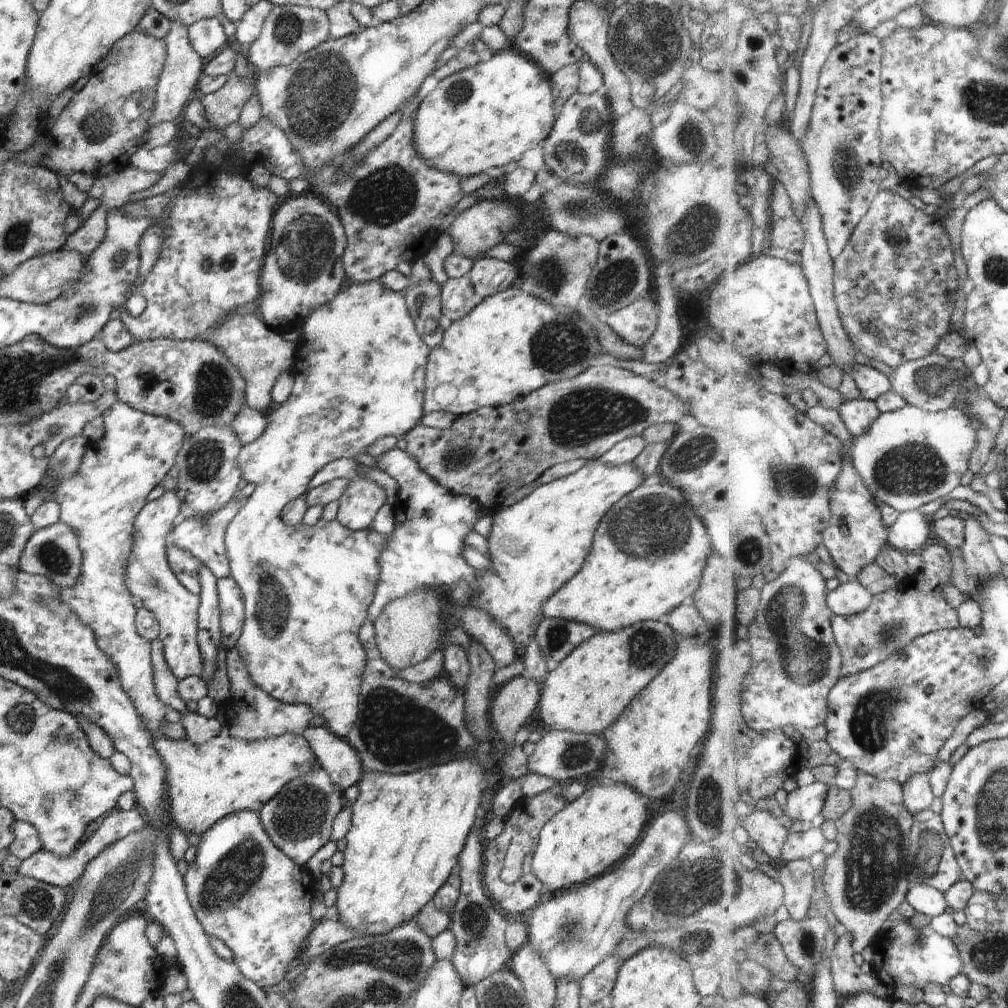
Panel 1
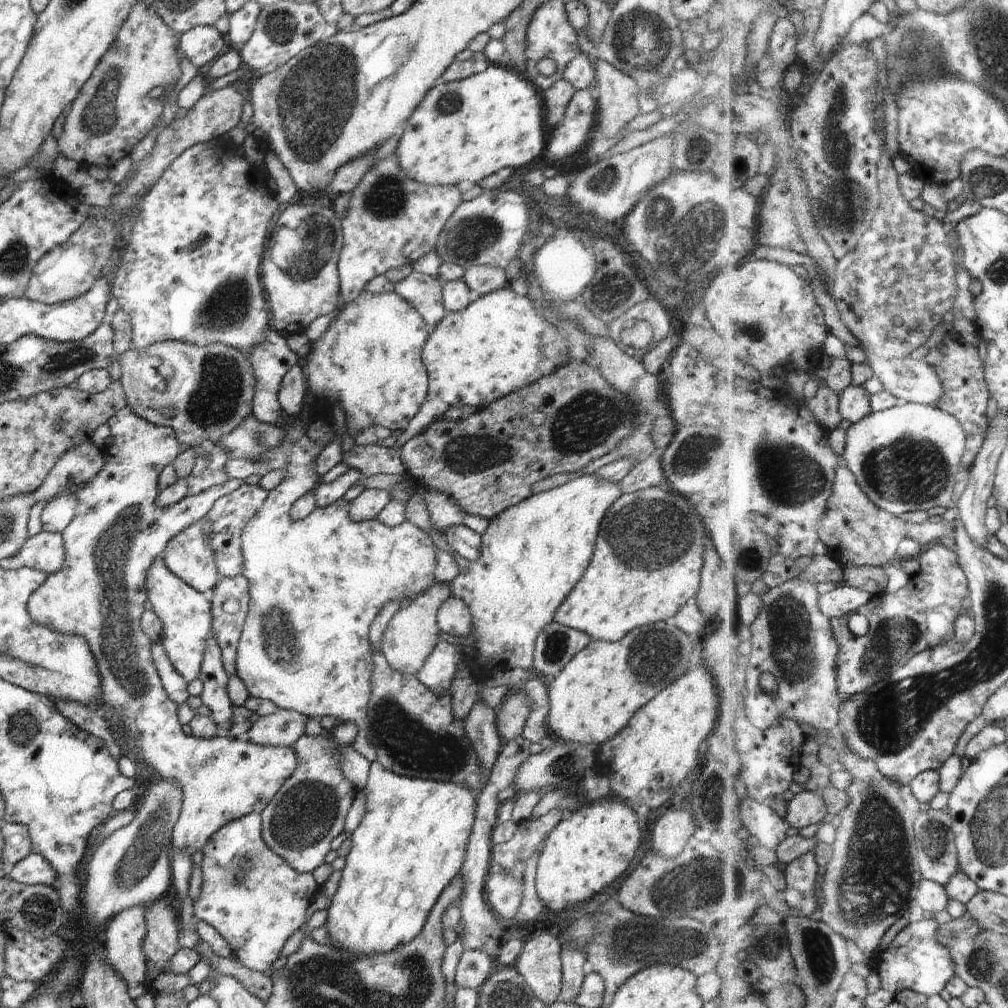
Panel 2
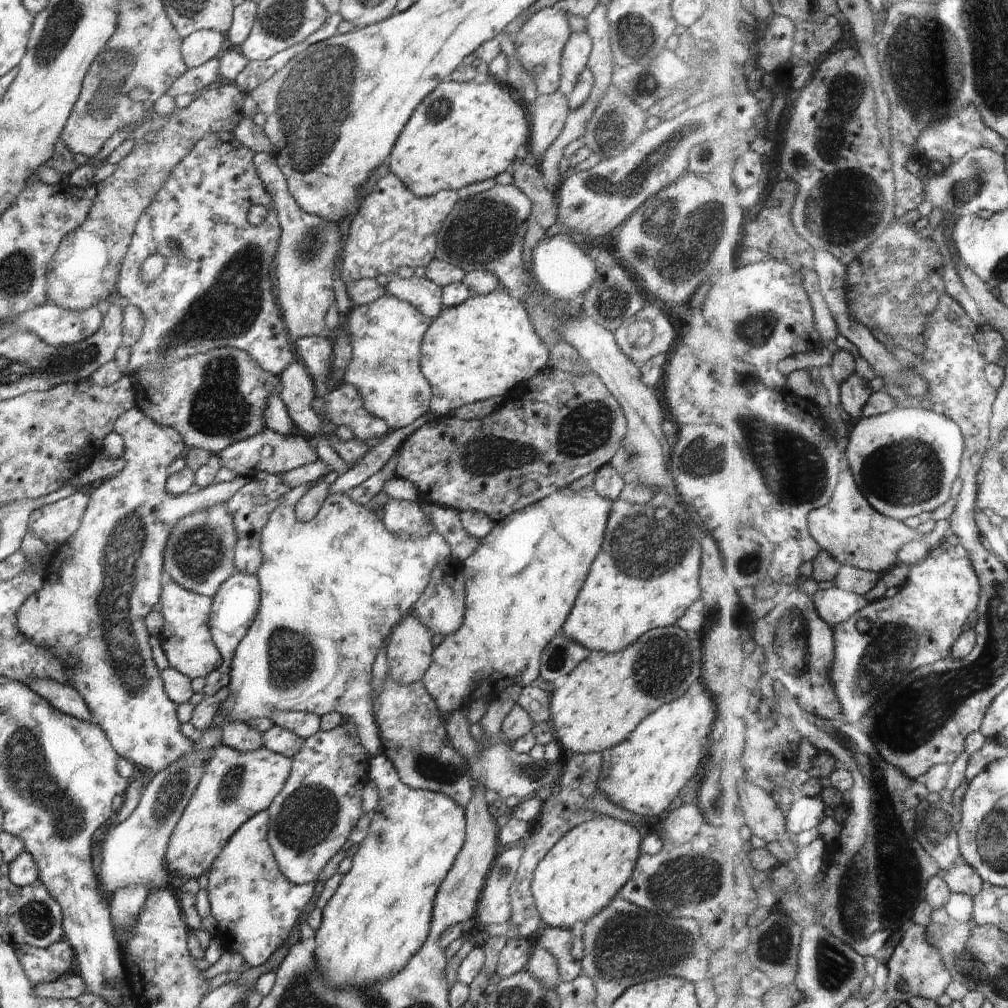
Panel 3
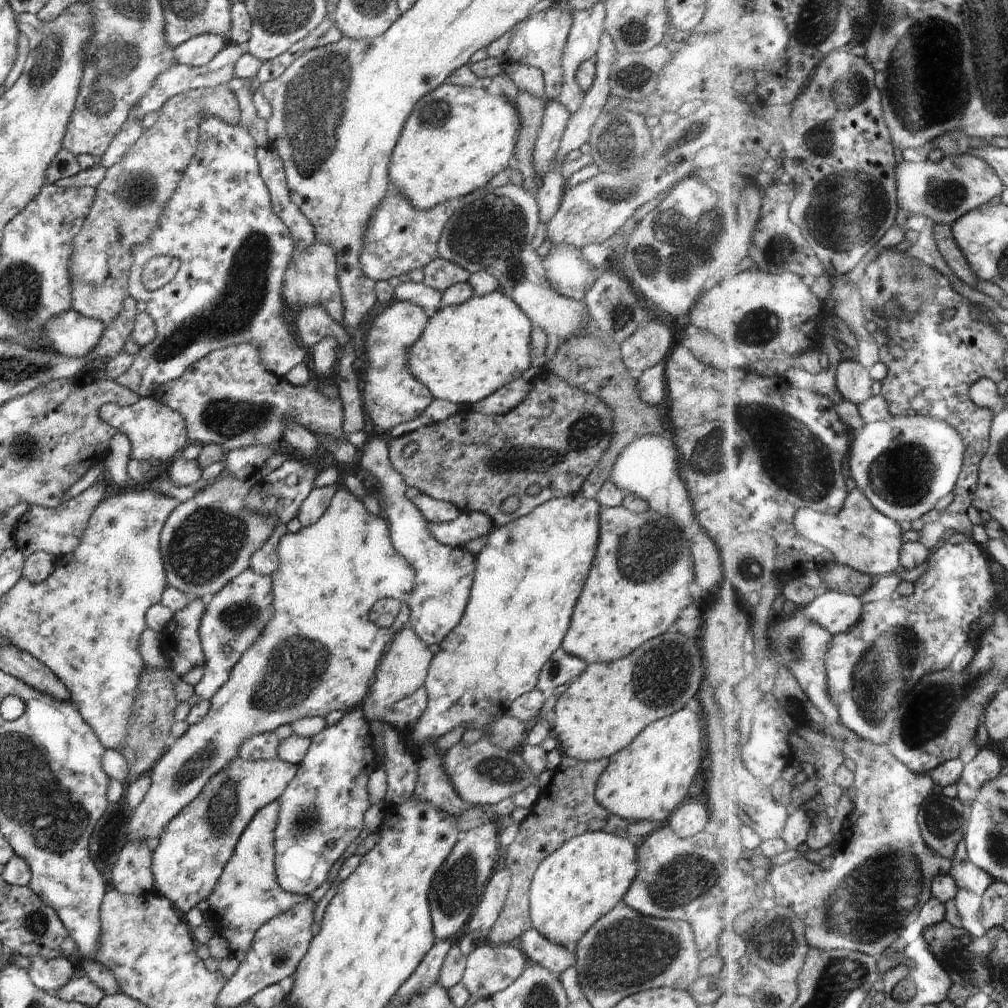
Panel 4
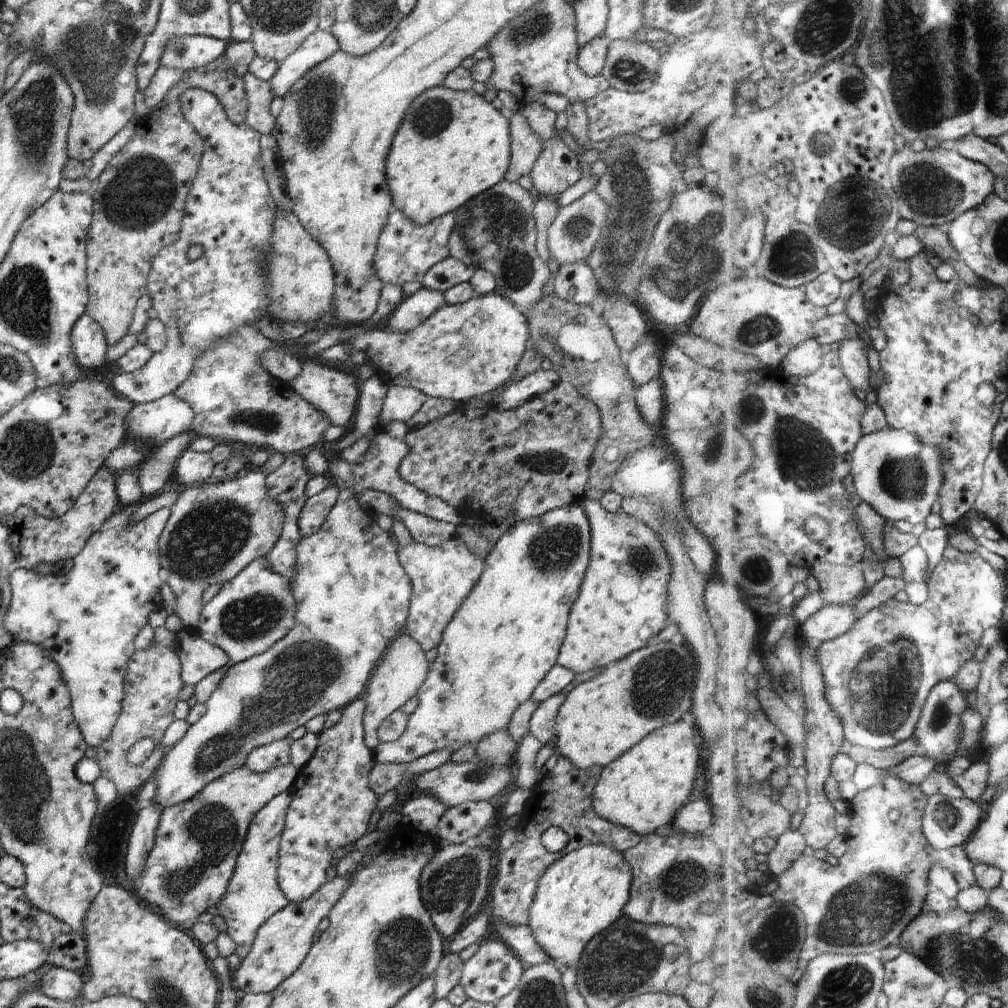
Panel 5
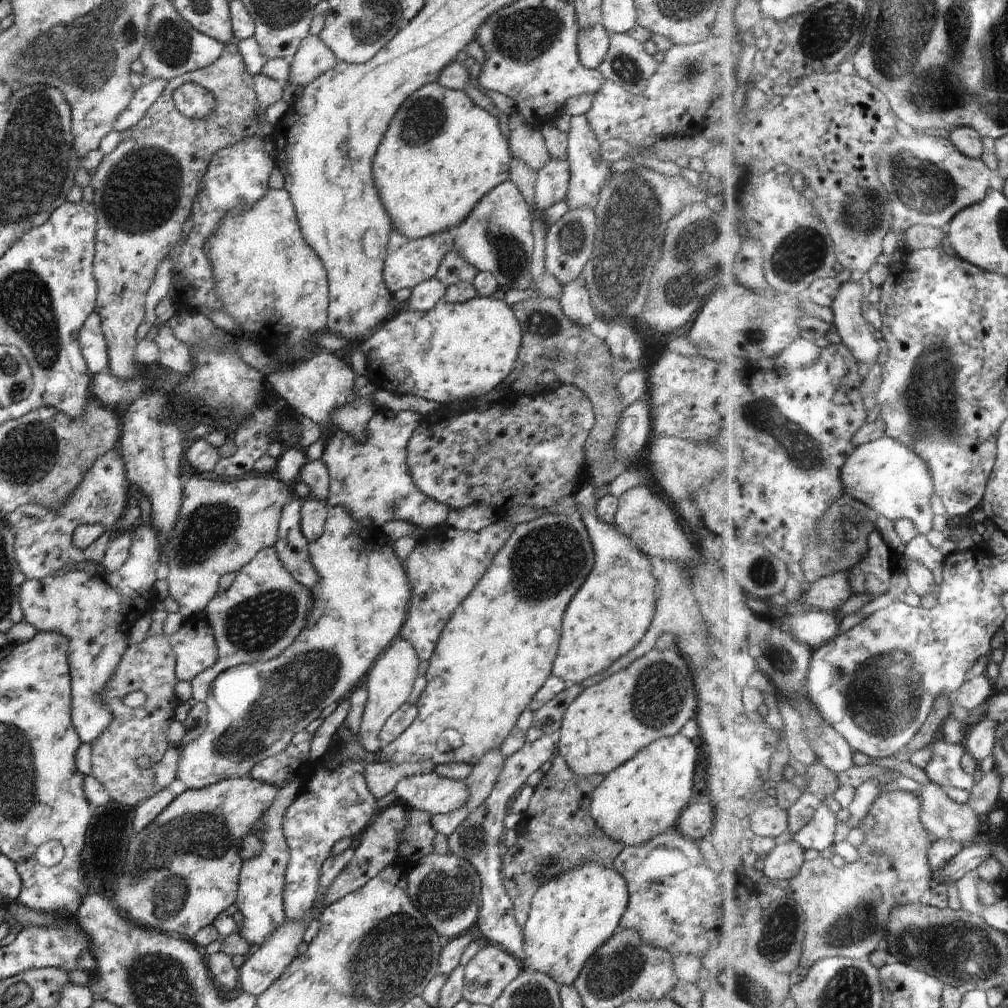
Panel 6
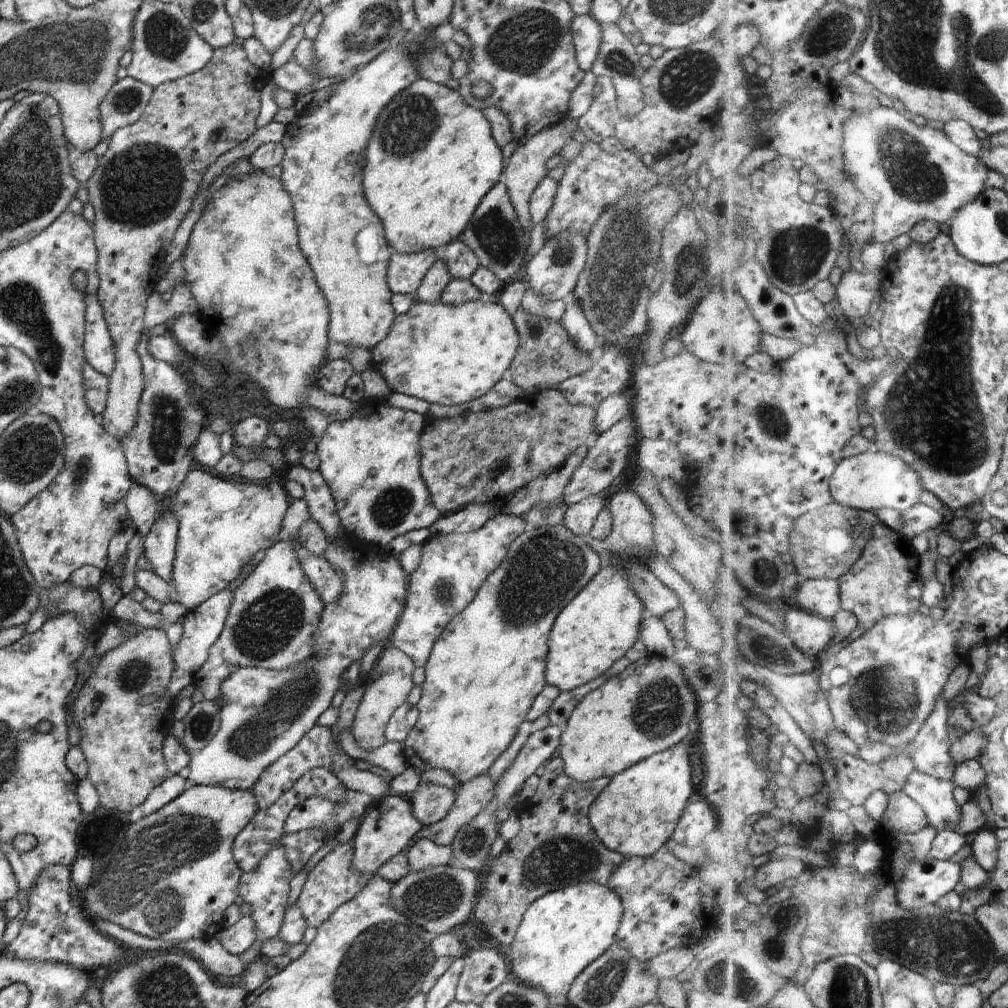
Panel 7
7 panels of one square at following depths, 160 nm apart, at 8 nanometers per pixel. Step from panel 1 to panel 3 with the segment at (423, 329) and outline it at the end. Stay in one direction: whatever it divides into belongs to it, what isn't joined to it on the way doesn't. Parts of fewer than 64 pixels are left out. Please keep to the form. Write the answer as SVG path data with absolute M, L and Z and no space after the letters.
M412 276L408 279L396 278L386 286L388 295L395 296L417 308L428 318L436 318L443 309L441 288L424 277Z

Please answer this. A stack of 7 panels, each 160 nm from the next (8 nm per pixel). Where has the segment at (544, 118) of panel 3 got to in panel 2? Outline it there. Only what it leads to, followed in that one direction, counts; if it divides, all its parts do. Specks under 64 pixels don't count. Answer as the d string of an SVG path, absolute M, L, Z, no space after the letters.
M558 80L550 88L542 92L545 106L545 125L547 132L554 129L563 117L570 98L574 97L576 90L568 80Z

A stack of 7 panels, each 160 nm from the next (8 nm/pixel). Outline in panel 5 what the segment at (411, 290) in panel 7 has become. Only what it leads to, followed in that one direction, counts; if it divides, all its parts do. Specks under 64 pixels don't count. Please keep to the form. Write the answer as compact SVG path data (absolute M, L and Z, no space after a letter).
M394 208L379 236L373 267L385 284L401 287L406 282L422 282L427 270L449 257L449 236L456 224L454 213L448 213L425 225L415 225L402 211Z

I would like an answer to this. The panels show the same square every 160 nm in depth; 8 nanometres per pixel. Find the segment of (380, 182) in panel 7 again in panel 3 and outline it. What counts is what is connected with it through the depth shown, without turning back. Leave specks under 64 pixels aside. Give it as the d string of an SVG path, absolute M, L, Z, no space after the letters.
M488 76L488 80L481 81L468 81L465 83L459 83L450 78L444 79L436 88L423 98L423 101L416 107L416 110L412 113L409 121L406 123L405 129L402 130L398 140L396 140L392 152L389 154L389 172L395 174L410 192L413 192L416 196L422 198L428 198L429 196L435 195L441 190L452 190L457 191L459 188L464 188L464 186L473 185L482 182L486 179L494 179L497 174L504 172L510 164L514 163L516 160L516 152L518 148L522 145L527 145L530 136L530 108L526 107L520 99L515 94L515 92L510 88L508 84L499 83L492 76Z

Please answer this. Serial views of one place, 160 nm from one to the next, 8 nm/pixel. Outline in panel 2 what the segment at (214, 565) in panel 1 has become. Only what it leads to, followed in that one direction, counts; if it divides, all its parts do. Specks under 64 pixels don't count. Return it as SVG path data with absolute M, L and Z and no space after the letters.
M242 484L238 490L234 490L231 494L222 496L214 502L214 506L210 508L210 512L206 514L206 518L212 522L212 548L214 548L214 562L218 574L221 577L234 577L242 575L244 570L244 558L242 556L242 548L240 536L246 522L262 509L264 500L268 497L268 492L260 488L260 486L251 486Z

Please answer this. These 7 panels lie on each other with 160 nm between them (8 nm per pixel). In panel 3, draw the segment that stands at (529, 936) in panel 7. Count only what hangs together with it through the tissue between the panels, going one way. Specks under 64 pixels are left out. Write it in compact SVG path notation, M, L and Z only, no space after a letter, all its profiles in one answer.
M600 816L590 821L583 822L577 827L574 827L570 832L567 832L551 849L543 856L538 866L534 869L533 879L531 880L531 893L534 899L535 907L540 915L543 926L556 927L561 929L570 929L578 920L582 922L589 921L598 911L604 910L609 905L609 902L618 894L619 890L630 880L632 871L636 866L638 857L642 851L640 844L643 838L634 825L627 823L625 820L615 819L614 817Z

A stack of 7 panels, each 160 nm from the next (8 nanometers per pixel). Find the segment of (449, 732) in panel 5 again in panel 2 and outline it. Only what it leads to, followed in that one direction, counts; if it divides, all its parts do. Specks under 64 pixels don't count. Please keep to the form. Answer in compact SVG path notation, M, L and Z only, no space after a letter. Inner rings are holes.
M596 474L585 475L580 476L580 478L574 478L571 482L566 482L566 484L558 486L558 488L536 493L526 498L526 500L518 502L515 506L504 510L501 514L498 514L498 516L489 521L490 526L488 526L486 532L481 535L480 557L474 562L470 562L462 572L459 572L454 580L448 583L451 595L460 598L466 606L468 606L470 614L472 614L474 632L470 634L468 640L474 644L478 656L482 658L482 664L484 664L484 658L488 658L492 670L498 670L498 668L494 668L494 666L500 666L500 664L502 664L502 668L505 669L524 668L524 670L533 670L533 655L536 638L538 638L538 634L542 632L542 628L544 628L546 624L550 624L550 622L554 621L554 614L556 614L558 606L564 602L564 598L570 594L574 586L582 579L593 556L600 522L602 522L602 518L604 518L604 514L610 509L610 506L612 506L620 496L623 496L623 493L618 482L608 482L608 480L604 480L604 478L598 478ZM439 641L422 668L416 672L418 682L424 684L434 694L448 693L450 682L458 670L458 664L462 663L462 654L454 654L454 644Z

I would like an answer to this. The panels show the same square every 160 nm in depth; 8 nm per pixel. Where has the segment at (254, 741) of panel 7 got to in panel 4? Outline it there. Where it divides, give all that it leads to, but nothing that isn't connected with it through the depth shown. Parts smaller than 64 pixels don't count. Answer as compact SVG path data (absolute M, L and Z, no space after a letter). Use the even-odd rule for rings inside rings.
M340 488L334 494L330 506L316 524L303 527L296 534L286 531L286 534L278 532L277 535L278 569L270 574L274 616L266 622L262 634L236 662L226 683L212 696L206 718L190 726L186 734L174 740L173 745L151 769L150 789L128 820L128 842L157 843L162 838L162 832L166 832L166 826L190 802L195 801L210 778L238 757L238 748L246 738L266 732L274 733L276 728L302 718L324 719L331 712L340 710L346 714L361 706L369 694L369 687L374 682L383 655L395 635L409 622L408 600L416 584L416 570L402 554L394 550L387 522L370 514L346 488ZM384 598L393 598L402 603L400 613L390 628L378 628L369 618L372 606ZM292 636L322 642L324 646L292 646Z

